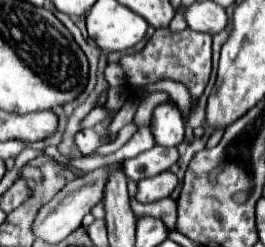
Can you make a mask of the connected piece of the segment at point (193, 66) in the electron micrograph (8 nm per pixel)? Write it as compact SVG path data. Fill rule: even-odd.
M159 28L153 32L147 46L137 54L125 54L121 56L121 66L127 74L127 92L137 92L137 88L159 82L163 78L181 82L189 88L193 100L203 94L203 88L209 82L211 74L211 36L205 32L195 32L191 28L185 28L183 32L171 32L169 28Z

